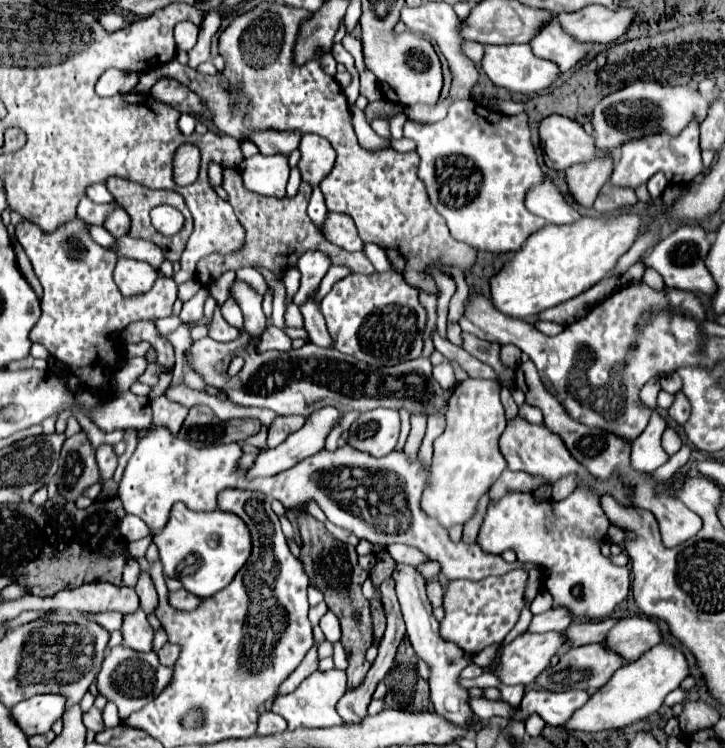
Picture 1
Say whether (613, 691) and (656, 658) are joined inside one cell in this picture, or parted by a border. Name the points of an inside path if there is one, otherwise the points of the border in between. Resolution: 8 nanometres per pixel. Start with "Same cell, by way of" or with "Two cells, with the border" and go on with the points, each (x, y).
Same cell, by way of (623, 691), (652, 676)

